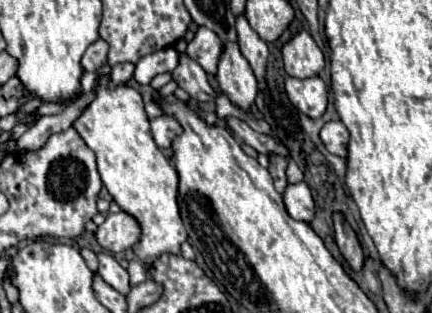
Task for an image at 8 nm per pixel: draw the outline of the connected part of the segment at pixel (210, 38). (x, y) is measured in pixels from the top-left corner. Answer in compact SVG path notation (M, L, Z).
M199 27L195 31L195 37L187 43L185 55L189 59L197 61L209 75L215 75L221 51L223 51L221 39L213 31L209 31L205 27Z

